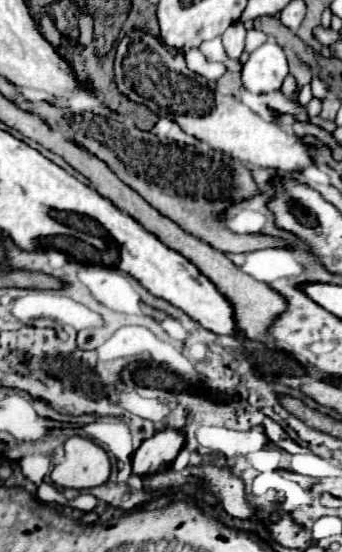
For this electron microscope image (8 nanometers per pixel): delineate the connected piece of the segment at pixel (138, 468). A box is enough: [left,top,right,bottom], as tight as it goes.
[132,428,184,476]

